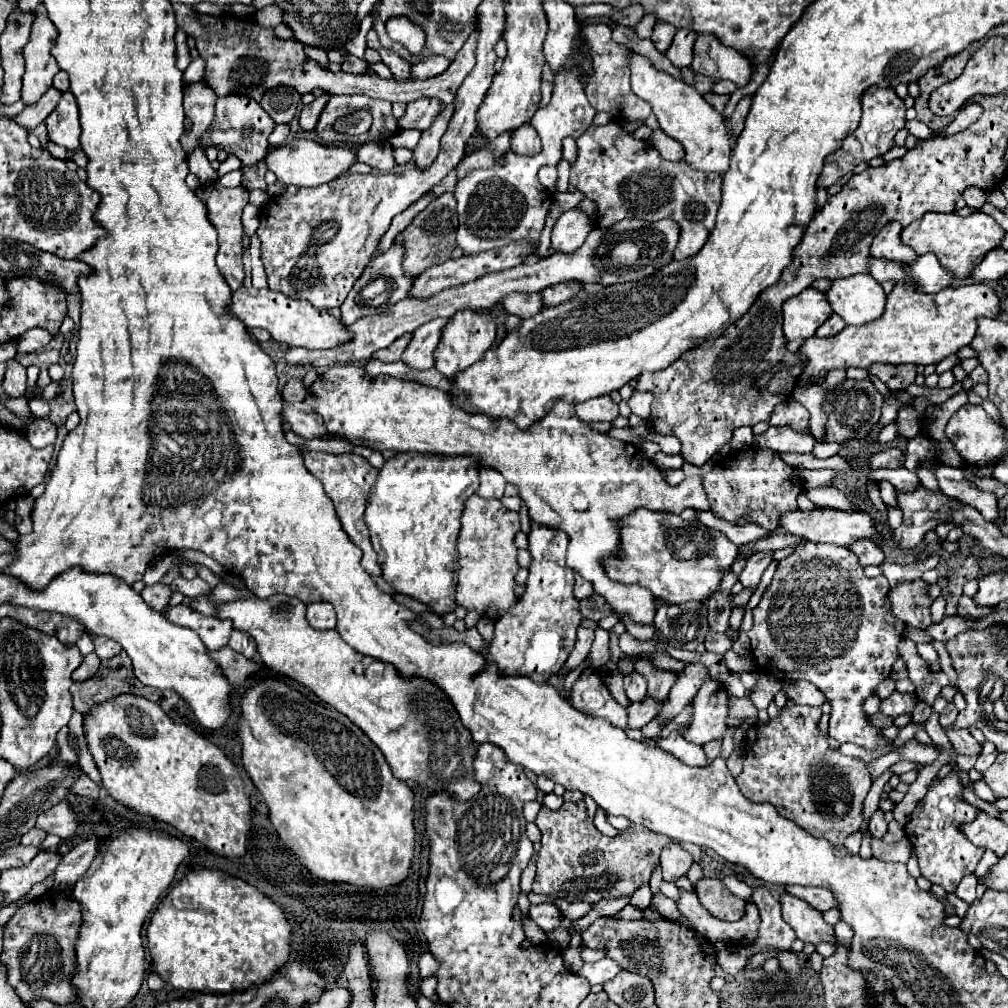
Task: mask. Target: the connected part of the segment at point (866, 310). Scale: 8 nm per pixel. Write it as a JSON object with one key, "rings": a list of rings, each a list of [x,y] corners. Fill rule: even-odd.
{"rings":[[[855,274],[835,280],[827,296],[833,312],[841,316],[845,324],[853,326],[869,324],[885,310],[885,292],[869,274]]]}

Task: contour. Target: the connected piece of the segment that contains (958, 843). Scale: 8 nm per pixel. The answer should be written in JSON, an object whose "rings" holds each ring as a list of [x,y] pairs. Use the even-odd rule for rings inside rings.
{"rings":[[[949,774],[943,780],[937,780],[929,788],[929,802],[919,802],[919,806],[909,816],[905,832],[917,854],[921,876],[931,884],[943,886],[947,892],[955,892],[963,876],[973,874],[977,862],[985,854],[985,848],[973,846],[967,836],[961,832],[961,824],[973,822],[977,818],[977,808],[965,802],[963,784],[957,774]]]}

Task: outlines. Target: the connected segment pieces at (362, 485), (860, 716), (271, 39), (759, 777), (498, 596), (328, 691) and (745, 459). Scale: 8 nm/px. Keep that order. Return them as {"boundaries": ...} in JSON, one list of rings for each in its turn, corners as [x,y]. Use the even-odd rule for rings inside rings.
{"boundaries":[[[[307,452],[303,454],[305,458],[305,466],[307,470],[321,480],[321,484],[325,486],[327,496],[333,500],[333,506],[337,510],[337,516],[343,524],[343,530],[349,534],[349,538],[363,550],[363,568],[371,574],[371,576],[381,576],[381,566],[377,562],[377,552],[371,546],[369,540],[369,530],[367,524],[363,520],[363,512],[365,512],[365,504],[367,504],[367,496],[369,490],[373,488],[375,480],[377,480],[377,470],[361,456],[357,454],[341,454],[341,456],[333,456],[333,454],[325,454],[325,452]]],[[[807,542],[779,562],[771,586],[763,592],[761,602],[753,610],[753,628],[749,632],[757,672],[781,682],[807,680],[815,684],[831,704],[833,720],[829,720],[829,736],[837,742],[853,742],[867,750],[889,744],[869,722],[863,702],[881,680],[889,678],[891,666],[899,658],[897,644],[905,632],[905,624],[889,610],[887,592],[887,578],[867,578],[857,556],[849,548]]],[[[173,4],[173,10],[177,16],[177,26],[195,38],[199,56],[207,62],[203,80],[215,90],[217,96],[237,92],[241,96],[261,100],[261,92],[265,92],[265,88],[275,88],[277,84],[293,84],[293,88],[297,88],[297,92],[301,94],[321,88],[329,94],[367,94],[371,98],[405,104],[419,100],[423,96],[439,98],[443,104],[451,104],[465,74],[469,74],[473,68],[477,48],[477,30],[475,30],[443,74],[427,80],[397,82],[393,78],[383,80],[379,76],[353,76],[345,72],[333,74],[329,70],[323,70],[315,60],[305,56],[301,44],[297,44],[295,40],[279,40],[275,38],[273,28],[261,28],[259,24],[247,18],[243,20],[235,16],[201,16],[185,4]]],[[[791,706],[791,710],[779,710],[779,716],[777,718],[769,718],[765,722],[765,726],[759,726],[757,728],[757,738],[755,742],[751,742],[751,730],[747,732],[747,738],[745,738],[745,760],[743,760],[743,770],[741,774],[735,778],[739,790],[745,794],[745,798],[749,798],[751,802],[771,802],[777,812],[783,816],[783,818],[789,818],[793,820],[797,826],[801,826],[803,830],[807,830],[811,836],[815,838],[825,838],[829,840],[831,844],[835,846],[841,846],[845,842],[847,836],[851,836],[853,832],[859,832],[859,826],[861,826],[861,812],[863,812],[863,800],[871,788],[871,776],[869,776],[869,770],[867,770],[867,764],[863,760],[857,760],[857,758],[847,758],[843,754],[833,754],[831,750],[819,750],[819,718],[821,718],[821,708],[815,708],[815,706]],[[815,764],[829,764],[829,780],[835,776],[839,780],[835,780],[845,794],[841,796],[853,796],[851,798],[851,810],[847,814],[841,814],[841,816],[835,816],[835,814],[823,814],[819,804],[817,804],[817,798],[819,798],[819,788],[817,782],[821,780],[821,776],[825,774],[821,768],[817,768]]],[[[471,496],[465,502],[463,518],[461,518],[461,534],[459,534],[459,574],[457,574],[457,592],[455,602],[467,610],[477,610],[489,618],[501,618],[515,602],[515,574],[519,570],[517,564],[517,548],[513,544],[519,528],[519,514],[507,510],[501,500],[485,500],[481,496]]],[[[285,594],[271,596],[269,600],[249,596],[231,602],[221,602],[217,604],[215,616],[221,620],[231,618],[235,630],[247,632],[255,640],[257,654],[269,670],[299,682],[301,686],[311,690],[321,702],[345,714],[355,726],[359,726],[369,736],[369,740],[383,752],[395,778],[403,778],[409,784],[415,782],[419,786],[427,786],[433,792],[447,792],[457,800],[471,800],[475,794],[479,794],[481,784],[475,780],[473,772],[473,760],[477,750],[473,746],[471,734],[467,728],[463,728],[457,712],[449,704],[449,698],[437,686],[417,678],[403,680],[391,664],[361,656],[357,650],[349,648],[349,644],[345,644],[337,630],[321,632],[311,628],[305,620],[305,604]]],[[[750,448],[729,455],[721,461],[717,460],[714,464],[713,472],[703,476],[703,488],[711,512],[719,518],[735,524],[739,516],[747,514],[751,522],[763,526],[765,530],[773,530],[779,526],[779,520],[785,512],[793,512],[799,508],[797,496],[803,492],[799,474],[781,458],[773,456],[773,452]]]]}

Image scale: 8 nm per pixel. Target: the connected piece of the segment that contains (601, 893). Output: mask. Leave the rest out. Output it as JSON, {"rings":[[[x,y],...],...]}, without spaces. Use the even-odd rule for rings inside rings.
{"rings":[[[583,800],[565,802],[557,812],[543,806],[535,824],[543,832],[543,846],[537,858],[533,892],[557,896],[567,902],[597,904],[603,898],[633,896],[637,888],[649,882],[659,864],[661,850],[673,842],[669,836],[657,836],[647,828],[633,828],[633,824],[615,838],[605,836],[593,826]]]}

